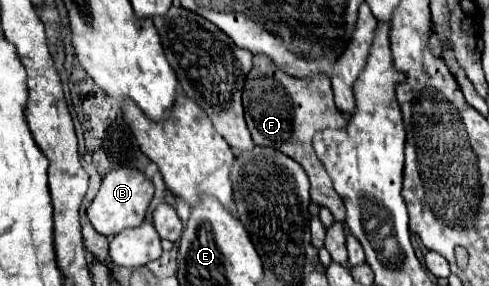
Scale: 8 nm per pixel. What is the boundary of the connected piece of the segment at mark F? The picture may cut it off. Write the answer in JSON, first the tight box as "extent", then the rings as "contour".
{"extent":[243,55,347,221],"contour":[[[255,55],[253,69],[245,79],[243,89],[243,107],[245,121],[251,131],[255,145],[259,147],[275,147],[277,151],[295,159],[307,173],[311,181],[311,201],[319,207],[327,207],[335,221],[345,221],[345,207],[341,197],[335,193],[331,177],[313,149],[313,135],[323,129],[341,129],[347,127],[347,119],[337,109],[333,99],[333,89],[329,77],[323,73],[313,73],[311,79],[295,79],[279,71],[273,61],[265,55]]]}

